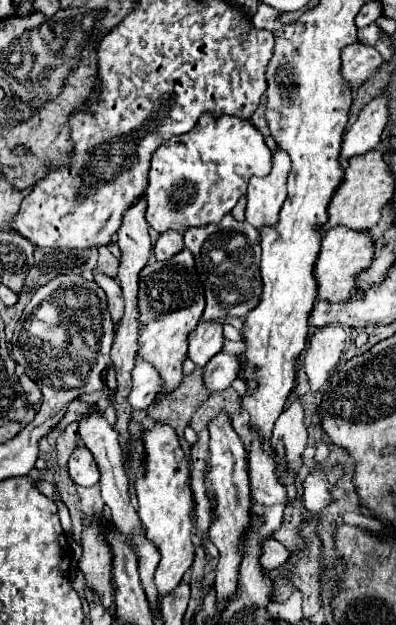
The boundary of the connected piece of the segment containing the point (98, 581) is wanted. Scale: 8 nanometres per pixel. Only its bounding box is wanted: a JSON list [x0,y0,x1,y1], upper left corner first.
[79,529,113,609]

